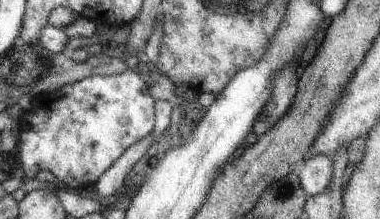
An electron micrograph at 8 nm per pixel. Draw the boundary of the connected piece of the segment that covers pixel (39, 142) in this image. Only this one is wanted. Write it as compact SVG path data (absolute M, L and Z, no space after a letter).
M127 69L117 75L89 76L67 84L35 98L30 111L25 111L19 119L19 157L25 177L33 180L41 170L53 173L59 183L71 189L92 188L94 183L123 155L125 150L151 131L155 125L155 102L151 97L145 77Z

